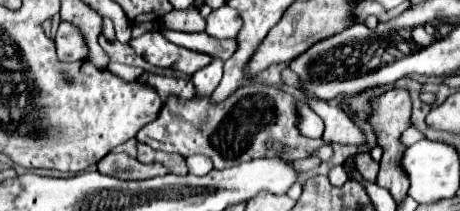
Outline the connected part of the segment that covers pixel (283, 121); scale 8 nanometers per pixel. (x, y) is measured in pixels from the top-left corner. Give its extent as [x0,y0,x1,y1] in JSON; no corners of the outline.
[136,83,326,169]

